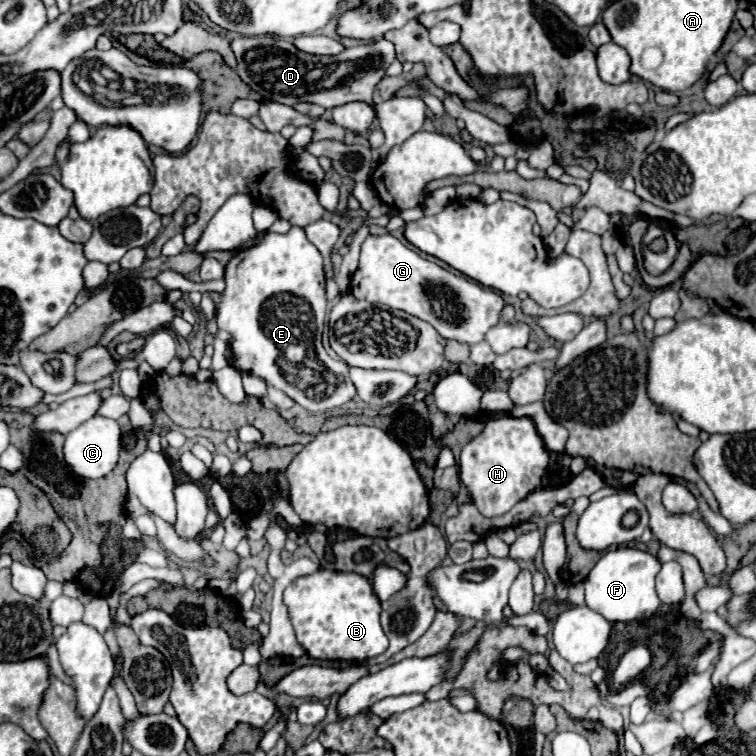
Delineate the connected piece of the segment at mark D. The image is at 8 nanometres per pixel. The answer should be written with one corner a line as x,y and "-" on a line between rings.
236,37
230,41
230,47
238,61
236,73
250,89
260,93
262,99
284,105
308,101
322,105
324,109
332,109
350,101
366,101
374,105
372,91
384,77
386,67
394,61
394,45
386,39
344,49
332,57
302,53
290,41
274,37

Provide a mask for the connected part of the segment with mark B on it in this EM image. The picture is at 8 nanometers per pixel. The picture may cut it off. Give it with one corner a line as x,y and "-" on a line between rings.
322,569
298,577
284,589
284,605
298,643
314,659
366,661
386,651
388,639
380,627
380,601
370,581
356,571

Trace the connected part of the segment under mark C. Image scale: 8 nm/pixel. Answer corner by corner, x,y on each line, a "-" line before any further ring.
92,417
66,435
64,461
78,479
100,479
116,467
120,445
120,425
114,419

